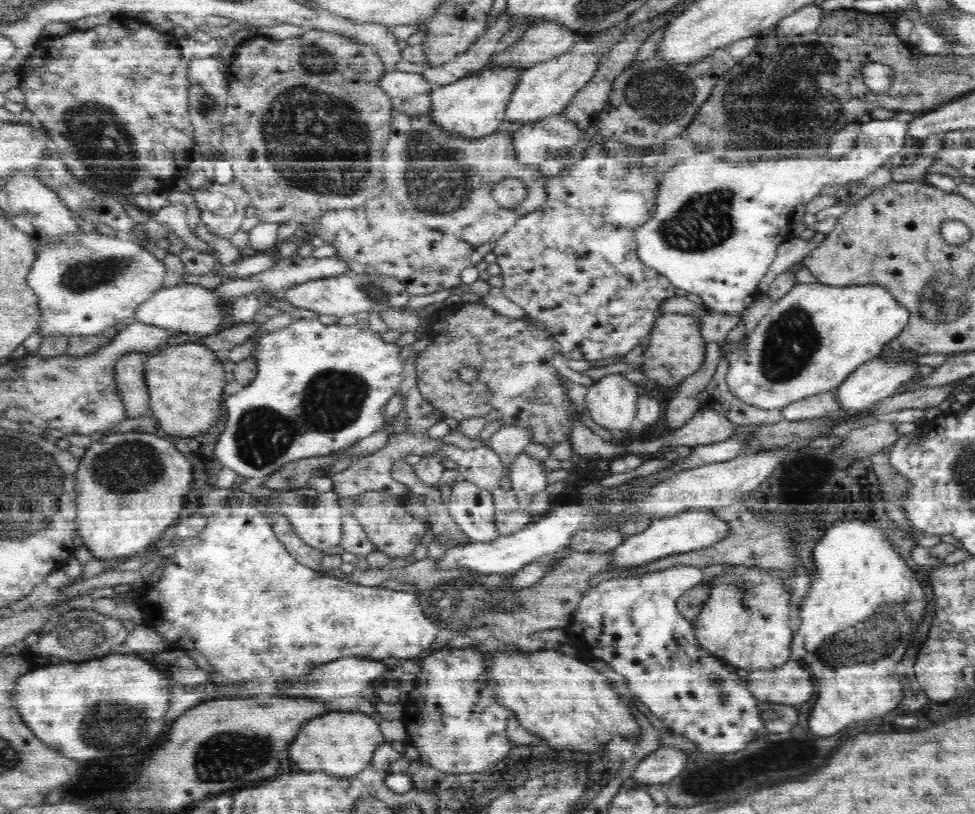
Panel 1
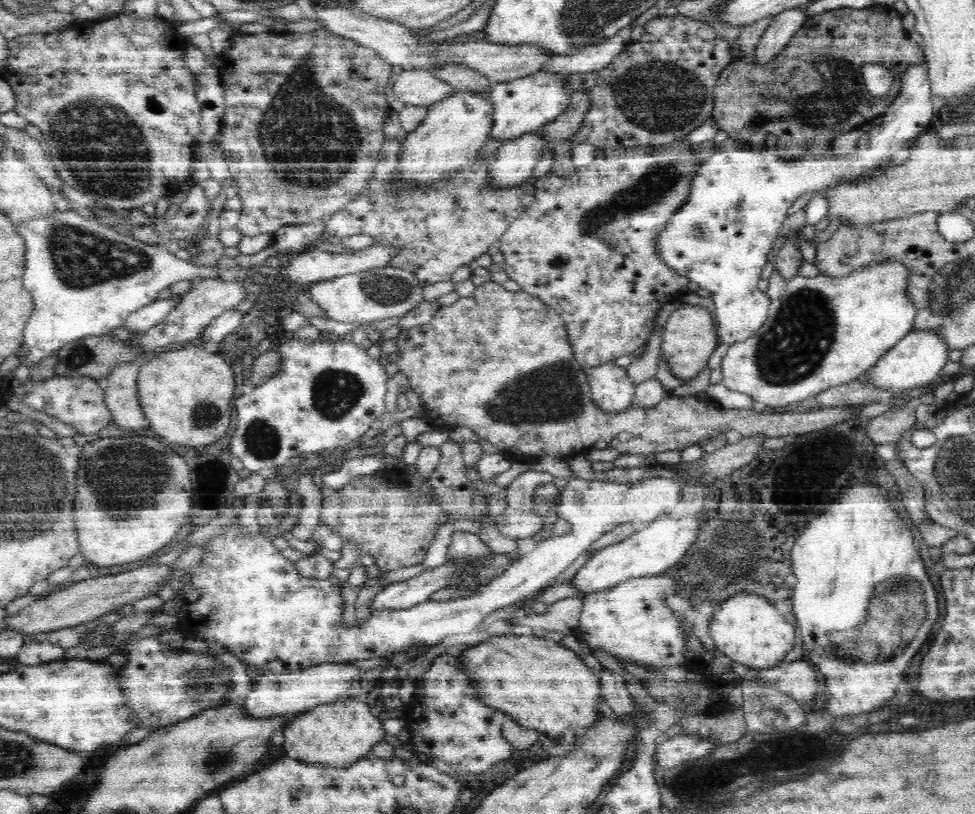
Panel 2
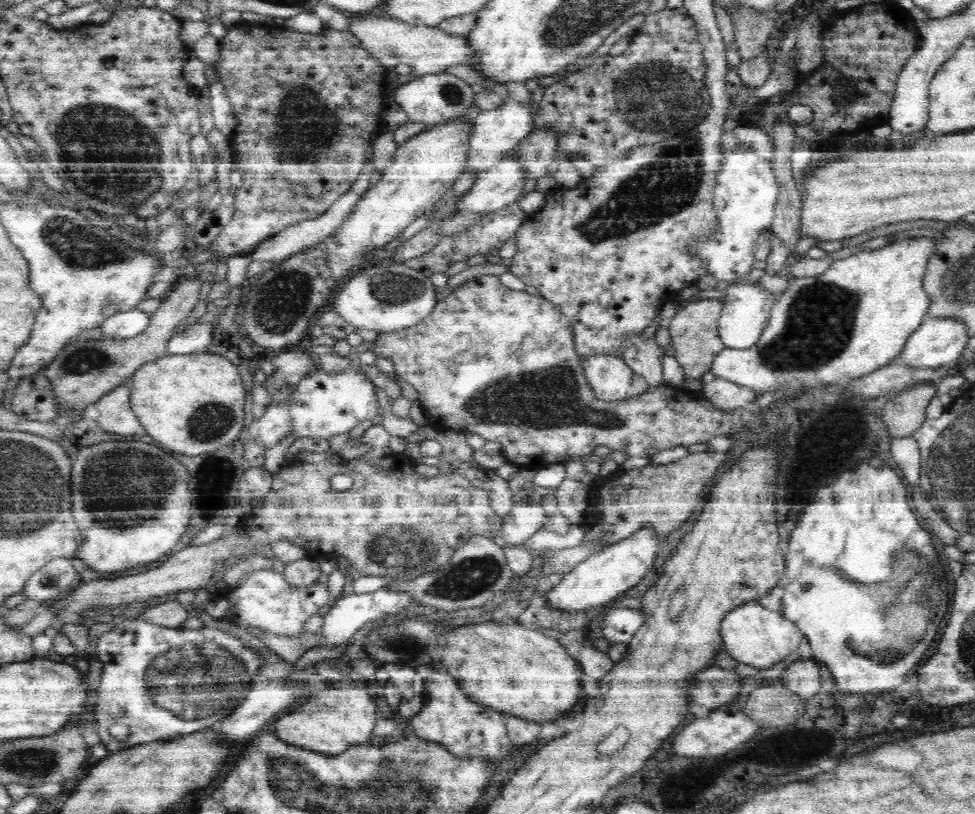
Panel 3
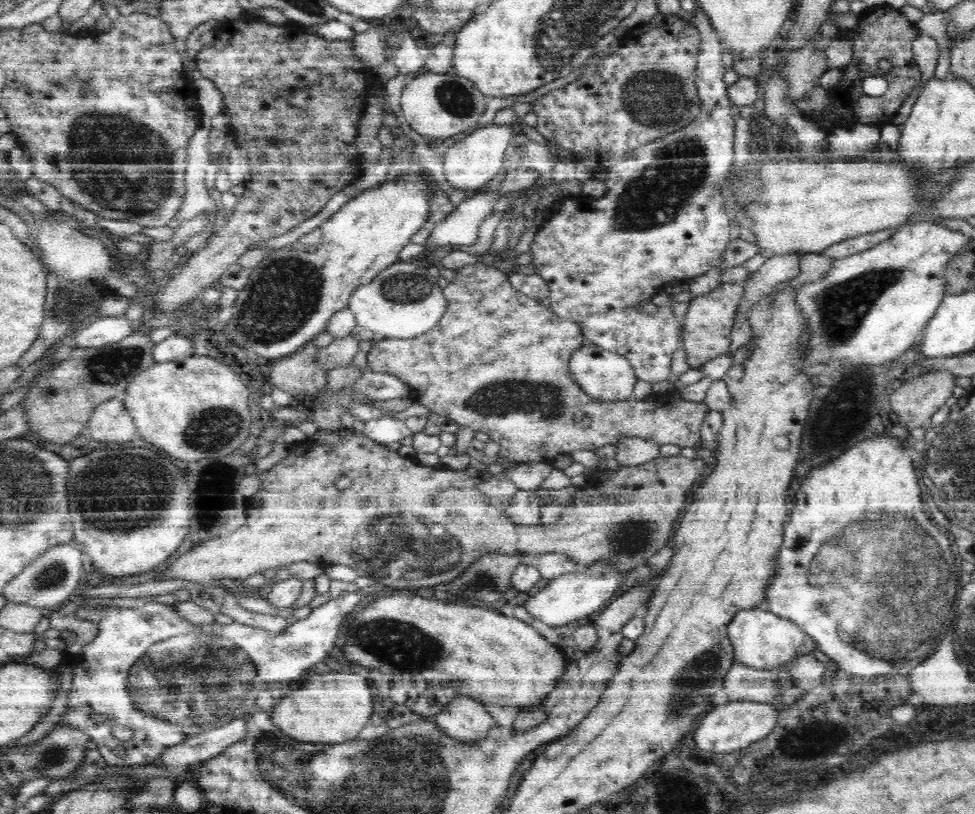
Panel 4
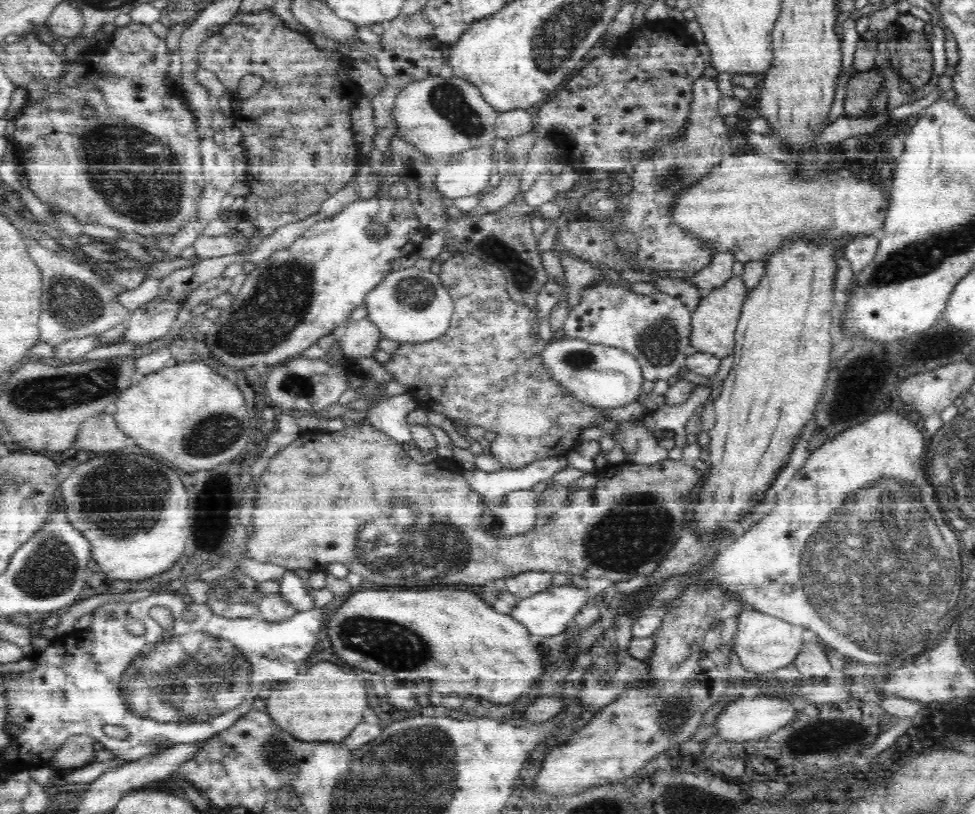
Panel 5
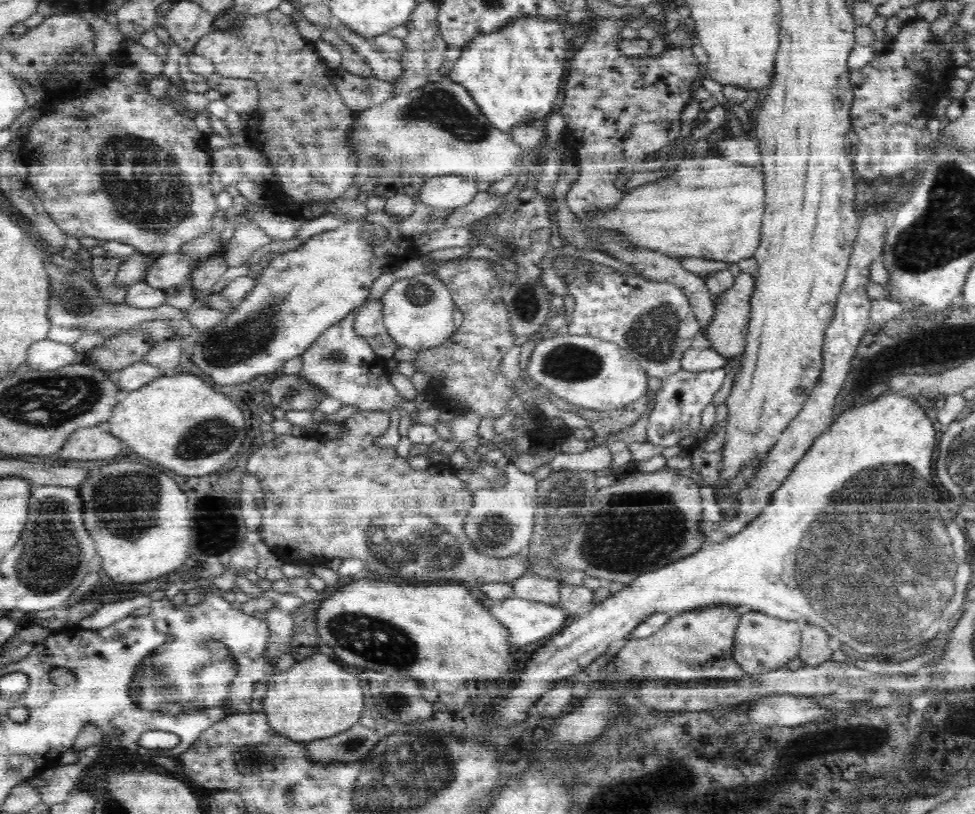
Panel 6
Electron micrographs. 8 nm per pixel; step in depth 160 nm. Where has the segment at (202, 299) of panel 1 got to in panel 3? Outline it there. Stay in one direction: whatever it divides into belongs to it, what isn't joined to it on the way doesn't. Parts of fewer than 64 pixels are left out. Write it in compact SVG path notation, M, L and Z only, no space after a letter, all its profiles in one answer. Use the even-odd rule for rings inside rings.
M138 309L118 312L104 320L104 324L100 324L100 328L104 338L130 338L148 328L150 316L150 313Z

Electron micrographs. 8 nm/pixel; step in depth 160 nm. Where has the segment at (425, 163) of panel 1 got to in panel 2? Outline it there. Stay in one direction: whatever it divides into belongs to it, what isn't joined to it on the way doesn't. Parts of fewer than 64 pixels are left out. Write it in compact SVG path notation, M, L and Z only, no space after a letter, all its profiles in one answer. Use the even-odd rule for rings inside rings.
M403 140L385 141L368 187L344 210L328 216L324 234L340 238L367 234L376 240L376 244L393 248L397 255L391 260L391 266L412 272L424 287L446 282L458 268L484 255L503 237L511 222L526 210L518 210L518 206L530 206L534 202L536 187L527 181L513 187L494 187L488 173L489 164L480 162L464 170L460 178L452 178L452 182L428 190L428 194L411 194L414 200L419 200L416 206L404 202L400 210L388 210L384 198L380 198L380 190L384 190L384 182L388 182L392 170L396 170L396 150L400 150L400 142Z

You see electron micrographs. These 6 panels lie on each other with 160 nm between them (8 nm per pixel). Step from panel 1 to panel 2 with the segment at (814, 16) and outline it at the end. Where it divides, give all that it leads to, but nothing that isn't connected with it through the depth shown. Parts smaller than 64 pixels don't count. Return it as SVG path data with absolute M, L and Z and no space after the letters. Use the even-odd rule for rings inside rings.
M793 8L772 18L770 27L760 38L754 55L759 64L768 64L786 48L790 39L805 24L807 15L801 8Z

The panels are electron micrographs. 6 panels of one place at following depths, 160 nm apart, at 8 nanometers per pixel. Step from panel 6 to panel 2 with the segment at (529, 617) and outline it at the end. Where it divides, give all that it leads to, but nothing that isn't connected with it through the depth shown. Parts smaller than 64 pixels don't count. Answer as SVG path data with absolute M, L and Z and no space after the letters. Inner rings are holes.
M669 515L660 516L649 522L644 530L633 533L624 541L594 552L592 558L569 580L569 584L576 587L582 597L588 597L588 594L615 588L622 582L663 574L682 560L686 550L698 540L698 533L704 531L705 528L700 528L700 520L694 516L677 520Z

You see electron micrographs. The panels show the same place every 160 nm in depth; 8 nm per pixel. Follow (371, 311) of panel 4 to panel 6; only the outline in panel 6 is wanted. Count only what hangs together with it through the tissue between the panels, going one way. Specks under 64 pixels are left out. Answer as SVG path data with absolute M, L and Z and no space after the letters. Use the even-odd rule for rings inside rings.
M418 274L412 278L396 280L381 297L383 323L388 334L400 347L421 351L442 345L456 331L455 304L448 287L435 276Z

